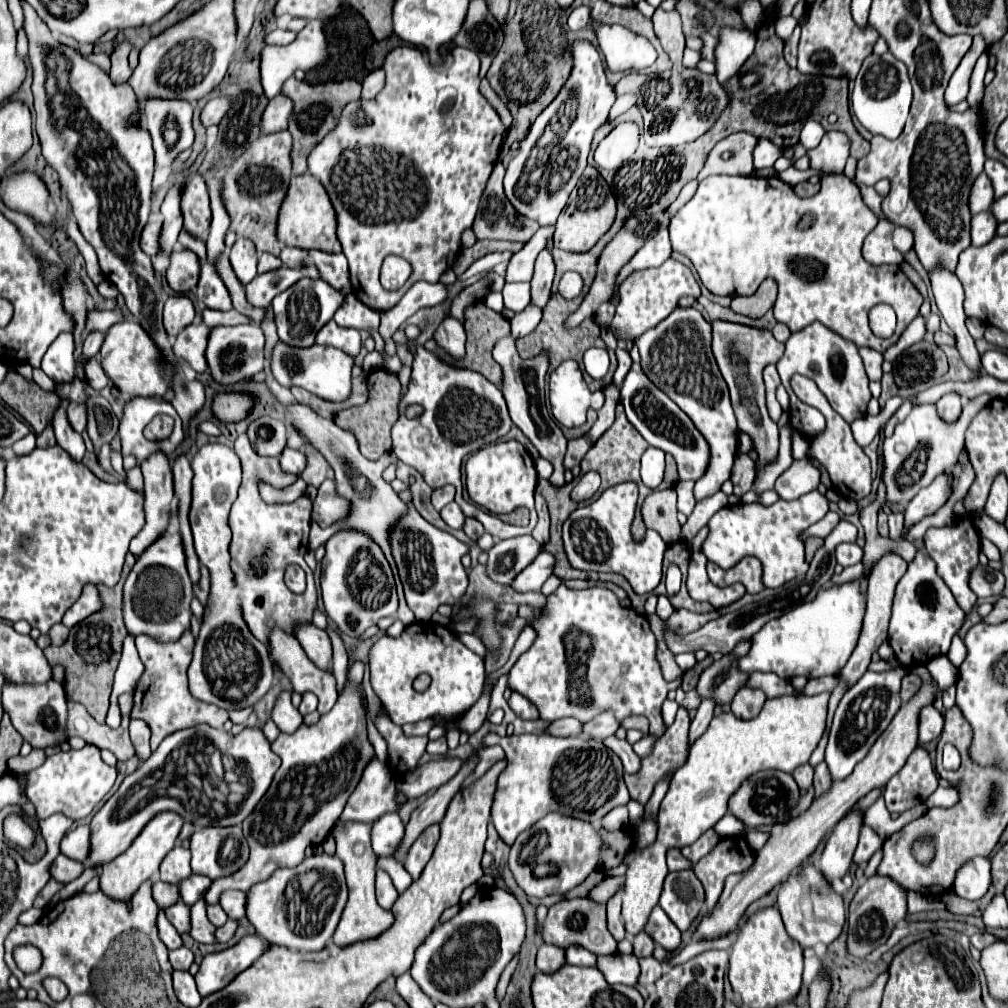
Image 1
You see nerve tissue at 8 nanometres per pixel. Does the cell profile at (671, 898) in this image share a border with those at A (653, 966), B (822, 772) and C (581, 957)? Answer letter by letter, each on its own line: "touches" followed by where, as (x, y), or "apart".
A: apart
B: apart
C: apart

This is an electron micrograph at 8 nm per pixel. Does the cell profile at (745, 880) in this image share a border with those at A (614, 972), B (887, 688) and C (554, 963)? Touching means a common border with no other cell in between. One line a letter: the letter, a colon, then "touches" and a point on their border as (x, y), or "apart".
A: apart
B: touches (871, 747)
C: apart

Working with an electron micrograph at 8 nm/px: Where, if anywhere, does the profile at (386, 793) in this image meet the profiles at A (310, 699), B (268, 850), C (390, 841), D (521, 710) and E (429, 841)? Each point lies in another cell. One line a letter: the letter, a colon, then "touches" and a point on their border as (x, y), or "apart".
A: apart
B: touches (354, 789)
C: touches (384, 814)
D: apart
E: apart

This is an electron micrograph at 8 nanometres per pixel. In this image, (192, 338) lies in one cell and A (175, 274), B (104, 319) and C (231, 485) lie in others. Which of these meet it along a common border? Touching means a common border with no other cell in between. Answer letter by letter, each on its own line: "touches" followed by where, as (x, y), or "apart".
A: apart
B: apart
C: apart

